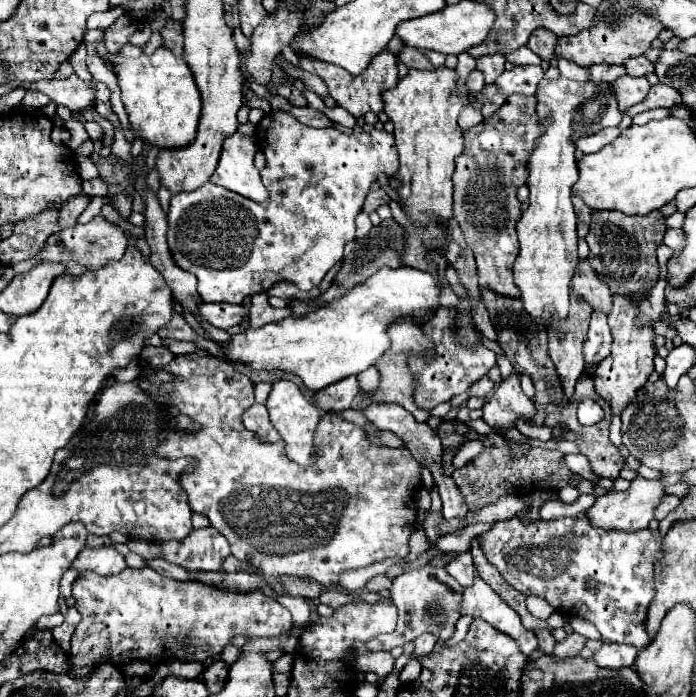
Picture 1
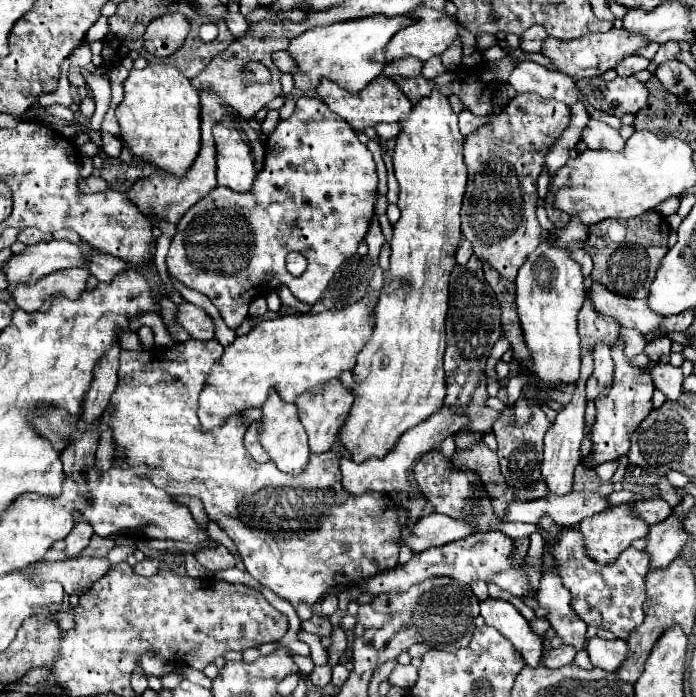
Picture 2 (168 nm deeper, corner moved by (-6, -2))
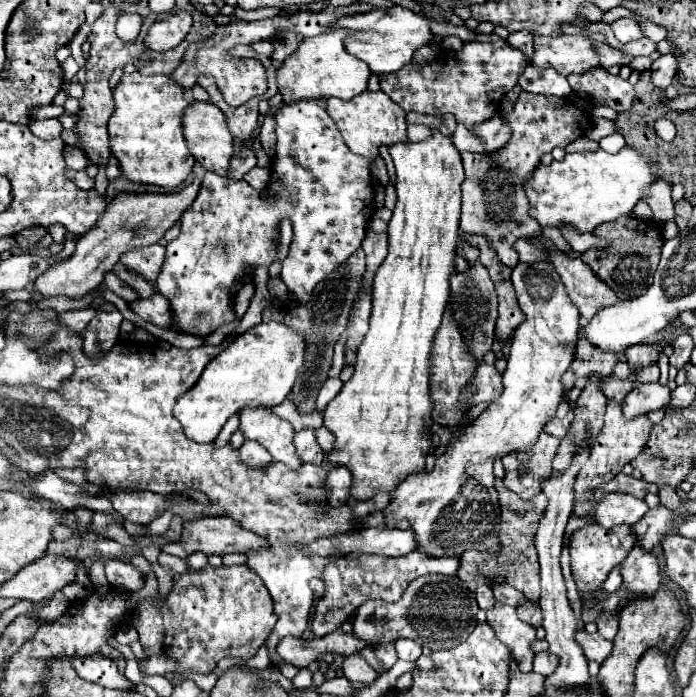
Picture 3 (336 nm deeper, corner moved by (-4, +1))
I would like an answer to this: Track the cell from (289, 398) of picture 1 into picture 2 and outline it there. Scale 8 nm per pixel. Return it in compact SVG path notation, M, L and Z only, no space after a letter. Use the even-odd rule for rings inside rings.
M274 390L268 394L268 400L262 406L262 418L260 418L260 444L268 452L270 460L288 474L300 474L304 466L308 464L310 458L310 448L308 448L308 436L304 432L304 426L300 424L298 410L294 404L284 402Z

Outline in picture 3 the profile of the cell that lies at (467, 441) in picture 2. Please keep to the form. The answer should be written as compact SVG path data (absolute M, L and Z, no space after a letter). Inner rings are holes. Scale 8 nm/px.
M518 263L512 271L512 285L520 303L520 309L524 313L524 323L518 325L518 329L512 335L510 341L510 355L508 355L508 367L502 375L504 391L494 405L488 405L484 413L474 419L450 445L446 453L436 457L436 465L432 471L412 473L406 477L406 481L400 481L396 495L390 501L390 507L386 513L386 527L392 527L392 519L408 517L412 523L414 533L418 533L418 547L426 549L426 553L442 555L442 553L458 553L462 555L468 549L482 549L482 551L496 551L498 547L498 495L494 489L494 473L492 465L496 457L502 457L512 451L526 451L534 441L538 439L542 427L554 417L562 395L562 375L570 367L576 351L578 341L578 319L580 311L574 305L574 301L568 297L562 279L558 275L550 275L540 271L534 265Z

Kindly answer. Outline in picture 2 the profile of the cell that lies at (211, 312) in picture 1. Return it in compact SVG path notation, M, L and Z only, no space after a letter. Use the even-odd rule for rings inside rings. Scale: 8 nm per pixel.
M182 302L176 310L176 324L182 326L196 340L212 340L214 338L214 322L212 318L198 306L190 302Z

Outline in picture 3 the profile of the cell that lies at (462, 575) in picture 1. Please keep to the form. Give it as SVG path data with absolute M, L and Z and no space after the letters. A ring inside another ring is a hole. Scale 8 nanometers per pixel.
M480 585L476 589L476 601L480 605L480 609L490 609L494 605L494 595L492 595L492 587L490 585Z

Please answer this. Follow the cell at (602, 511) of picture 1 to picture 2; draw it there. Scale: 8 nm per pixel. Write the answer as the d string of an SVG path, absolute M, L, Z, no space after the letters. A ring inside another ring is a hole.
M620 504L612 506L606 512L600 512L588 520L580 522L580 532L584 540L584 548L588 552L588 558L596 560L598 564L612 564L618 560L620 552L624 552L634 540L644 538L648 534L648 524L642 518L632 516L632 506L630 504Z

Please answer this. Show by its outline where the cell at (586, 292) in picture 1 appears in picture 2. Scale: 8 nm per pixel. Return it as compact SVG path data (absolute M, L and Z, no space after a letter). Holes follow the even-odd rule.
M586 300L580 314L578 314L578 334L580 334L580 348L582 352L592 352L596 342L616 344L618 340L618 322L614 318L604 318L594 312L592 304Z

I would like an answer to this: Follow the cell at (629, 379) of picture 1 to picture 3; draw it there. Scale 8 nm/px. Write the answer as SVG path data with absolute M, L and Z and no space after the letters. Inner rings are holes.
M608 399L604 427L596 435L596 439L592 443L592 449L590 449L590 457L584 463L584 467L580 469L580 473L576 477L576 483L574 483L576 501L588 501L592 497L594 487L598 487L598 485L610 481L614 475L618 475L622 465L632 461L632 457L636 457L644 449L650 429L652 429L652 421L648 419L648 415L638 415L636 419L628 421L622 413L622 405L616 399Z

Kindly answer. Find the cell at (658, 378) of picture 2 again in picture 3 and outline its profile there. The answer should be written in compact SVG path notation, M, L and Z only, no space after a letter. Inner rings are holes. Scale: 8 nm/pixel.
M640 383L622 401L626 417L636 417L638 413L650 413L654 409L666 407L670 403L670 387L662 383Z

